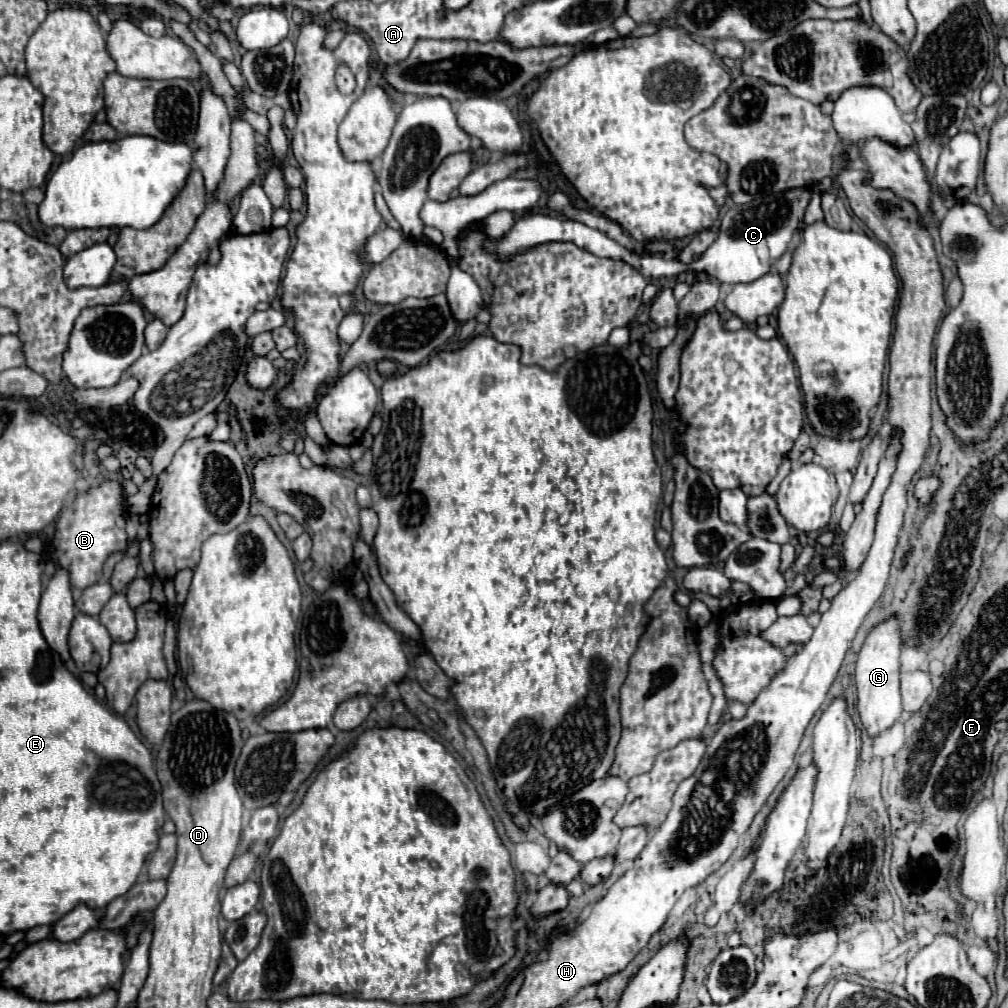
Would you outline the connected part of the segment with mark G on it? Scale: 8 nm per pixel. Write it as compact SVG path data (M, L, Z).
M889 615L885 621L875 625L859 651L855 671L855 683L859 695L857 707L869 735L879 735L883 729L891 727L903 713L899 699L899 651L901 651L901 633L899 633L899 619L895 615Z

